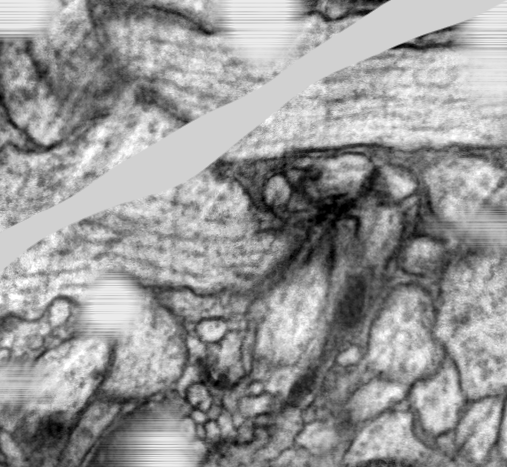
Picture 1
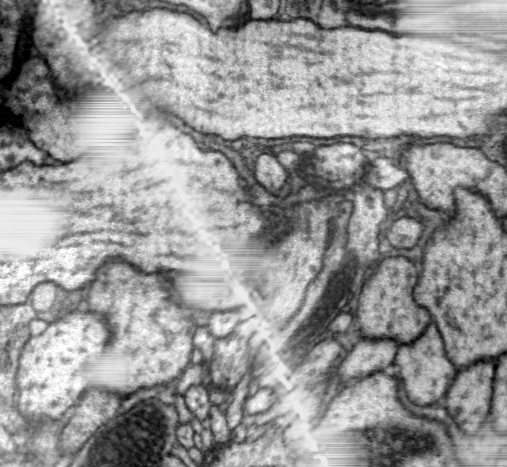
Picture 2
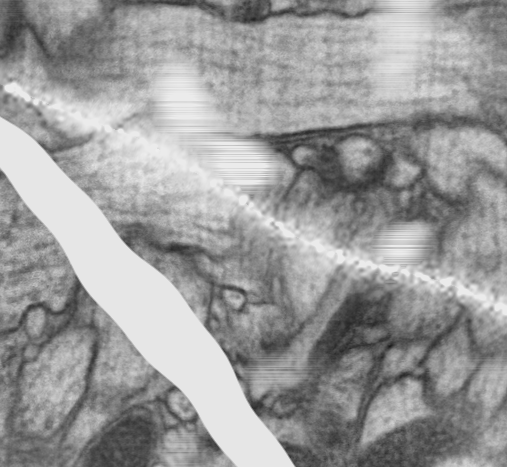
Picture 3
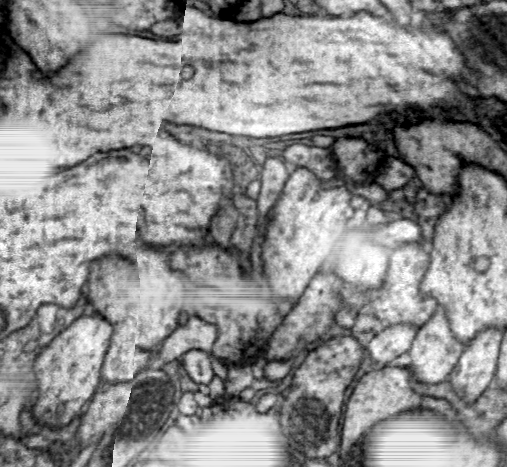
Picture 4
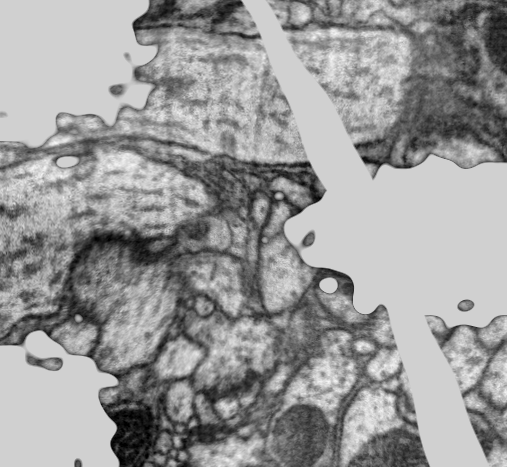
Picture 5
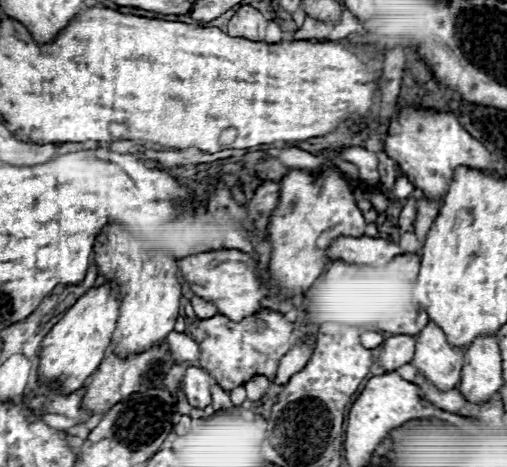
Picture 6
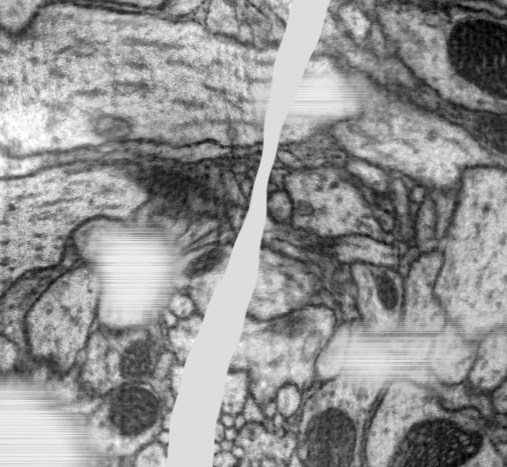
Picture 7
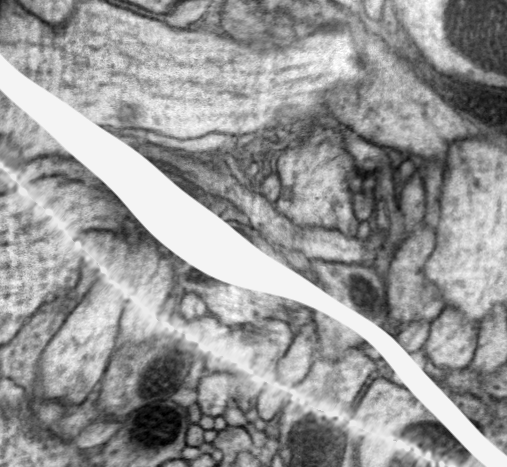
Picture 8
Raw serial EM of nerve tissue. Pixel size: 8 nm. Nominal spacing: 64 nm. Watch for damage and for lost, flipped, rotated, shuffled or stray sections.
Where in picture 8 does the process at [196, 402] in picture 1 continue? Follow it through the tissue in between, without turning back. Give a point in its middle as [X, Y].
[218, 392]

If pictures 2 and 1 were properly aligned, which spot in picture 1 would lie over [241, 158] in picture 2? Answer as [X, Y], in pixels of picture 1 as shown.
[254, 183]

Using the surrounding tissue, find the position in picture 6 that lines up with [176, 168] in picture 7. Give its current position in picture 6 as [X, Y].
[157, 177]

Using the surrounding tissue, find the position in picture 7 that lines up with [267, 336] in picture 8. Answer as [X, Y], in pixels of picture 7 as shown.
[313, 326]

